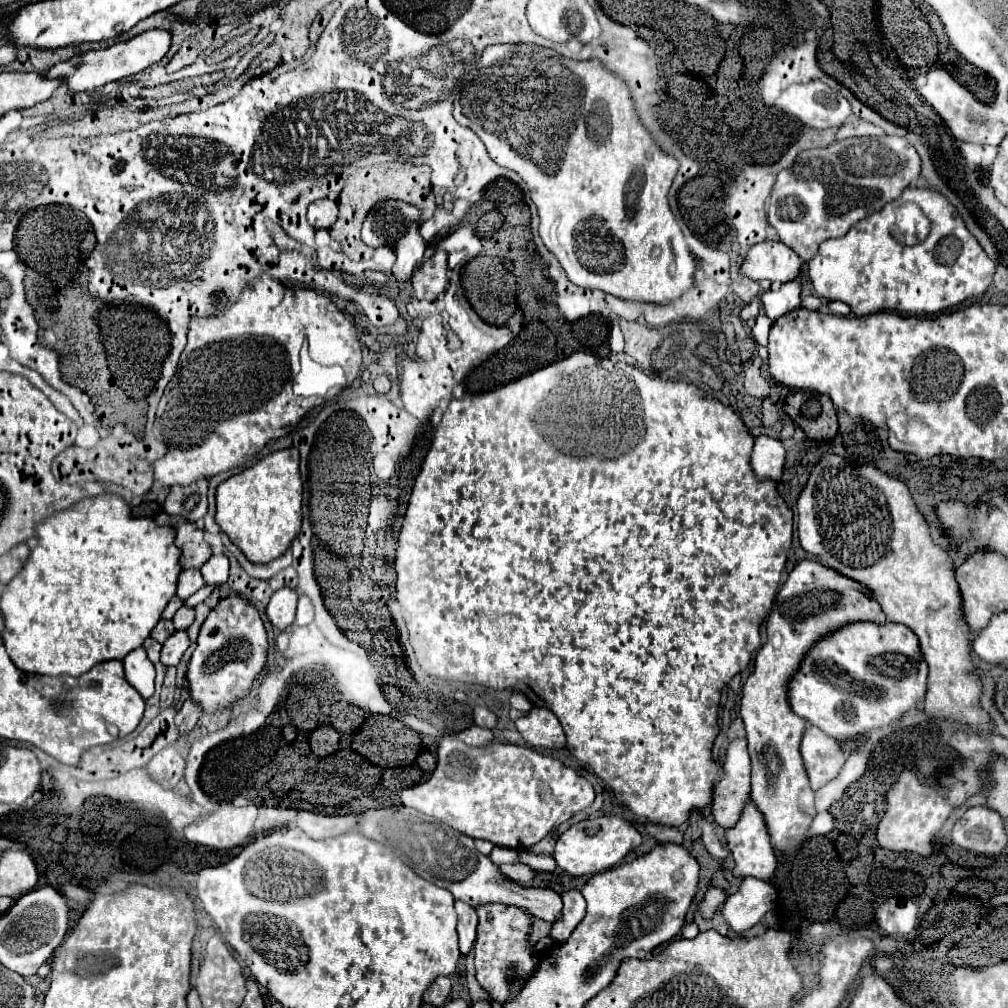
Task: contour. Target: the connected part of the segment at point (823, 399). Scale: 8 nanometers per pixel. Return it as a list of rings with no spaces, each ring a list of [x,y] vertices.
[[[817,396],[821,404],[821,412],[815,418],[807,418],[803,412],[795,416],[795,422],[803,428],[803,432],[813,440],[831,440],[837,434],[837,410],[829,396]]]

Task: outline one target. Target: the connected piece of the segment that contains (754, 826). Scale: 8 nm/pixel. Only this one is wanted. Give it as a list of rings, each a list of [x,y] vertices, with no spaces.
[[[753,804],[745,806],[745,814],[741,814],[735,828],[726,830],[726,840],[735,858],[733,876],[753,876],[769,884],[773,882],[777,858],[765,830],[765,820]]]

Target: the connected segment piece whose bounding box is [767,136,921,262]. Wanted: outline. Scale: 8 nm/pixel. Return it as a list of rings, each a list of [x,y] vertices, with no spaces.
[[[901,136],[845,138],[845,140],[841,140],[841,142],[839,142],[839,140],[837,140],[837,142],[833,142],[833,144],[825,146],[825,148],[811,148],[811,150],[805,150],[805,152],[801,152],[801,154],[795,158],[795,162],[793,162],[787,170],[781,170],[781,172],[779,172],[779,176],[777,176],[777,182],[775,182],[775,186],[773,186],[773,190],[771,190],[771,196],[769,196],[769,214],[767,214],[769,224],[777,230],[779,240],[781,240],[783,244],[787,244],[789,248],[797,250],[797,254],[801,254],[801,258],[805,258],[805,262],[809,262],[809,260],[817,254],[817,248],[819,248],[819,244],[821,244],[823,240],[843,236],[843,234],[845,234],[845,232],[847,232],[853,224],[857,224],[859,220],[867,218],[869,214],[873,214],[873,212],[881,210],[881,208],[883,208],[883,204],[893,202],[895,198],[899,198],[899,196],[901,196],[901,192],[909,186],[909,182],[913,182],[913,180],[917,180],[917,178],[919,178],[919,168],[921,168],[919,154],[917,154],[917,152],[915,152],[915,148],[913,148],[913,146],[909,146],[909,142],[907,142],[905,138],[901,138]]]

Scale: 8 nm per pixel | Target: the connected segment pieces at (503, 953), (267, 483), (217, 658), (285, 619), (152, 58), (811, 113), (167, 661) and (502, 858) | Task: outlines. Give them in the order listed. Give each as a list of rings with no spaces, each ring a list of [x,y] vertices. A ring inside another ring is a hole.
[[[481,904],[475,906],[475,912],[479,916],[475,940],[475,978],[489,994],[491,1002],[505,1004],[517,996],[517,990],[525,986],[539,964],[533,946],[529,946],[533,916],[527,910],[509,904]]]
[[[279,450],[219,484],[215,520],[247,560],[267,564],[279,558],[301,530],[301,494],[299,450]]]
[[[227,596],[227,598],[219,600],[219,604],[209,612],[207,620],[203,622],[199,638],[197,638],[197,646],[189,660],[187,680],[189,680],[191,696],[197,698],[197,702],[201,702],[201,708],[205,712],[215,712],[219,708],[235,704],[239,698],[249,694],[253,680],[257,678],[257,674],[261,672],[261,668],[267,660],[267,646],[269,644],[267,644],[263,620],[261,620],[259,612],[247,600],[243,600],[239,596]]]
[[[281,588],[277,590],[269,604],[267,604],[267,618],[271,620],[271,624],[279,630],[287,630],[293,620],[295,620],[295,606],[297,606],[297,592],[291,588]]]
[[[155,28],[155,30],[149,30],[149,32],[141,32],[125,42],[117,42],[109,48],[103,48],[103,50],[89,50],[89,52],[83,52],[83,54],[77,54],[73,56],[71,60],[65,60],[57,66],[53,66],[47,76],[49,78],[55,78],[55,76],[61,76],[67,80],[67,86],[71,92],[83,92],[83,90],[93,90],[93,88],[99,88],[107,82],[115,82],[119,78],[125,78],[125,76],[131,76],[131,74],[137,74],[141,70],[145,70],[147,66],[159,62],[167,50],[171,46],[171,32],[169,30],[161,30],[161,28]]]
[[[821,80],[789,86],[779,96],[779,108],[811,128],[837,126],[837,110],[839,126],[843,126],[851,116],[849,100]]]
[[[179,630],[175,632],[173,636],[169,636],[163,644],[163,650],[161,650],[161,664],[163,666],[177,666],[179,660],[183,658],[185,650],[189,648],[189,636],[185,630]]]
[[[495,846],[491,851],[491,860],[496,865],[499,864],[517,864],[519,860],[517,860],[517,850],[511,850],[511,848],[499,848],[499,846]]]

